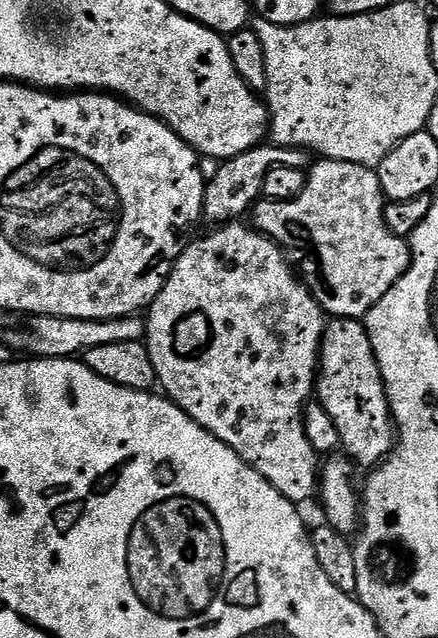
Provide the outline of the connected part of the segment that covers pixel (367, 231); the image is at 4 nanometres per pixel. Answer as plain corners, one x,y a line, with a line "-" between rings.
321,158
319,162
307,172
306,189
298,197
281,203
257,203
254,226
291,256
300,278
325,313
337,319
360,319
407,273
412,266
412,248
405,236
392,235
386,225
384,190
373,168
337,159

